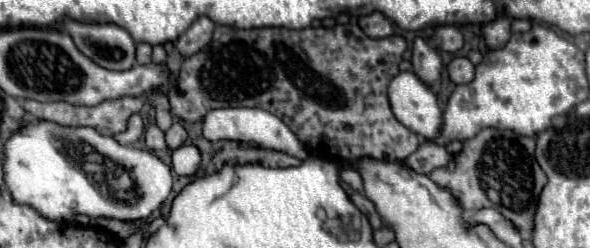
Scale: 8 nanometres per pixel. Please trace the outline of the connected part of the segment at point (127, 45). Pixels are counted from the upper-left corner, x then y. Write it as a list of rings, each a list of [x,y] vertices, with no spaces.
[[[63,20],[63,28],[75,40],[75,46],[95,64],[107,70],[129,70],[135,64],[135,42],[117,24]]]

